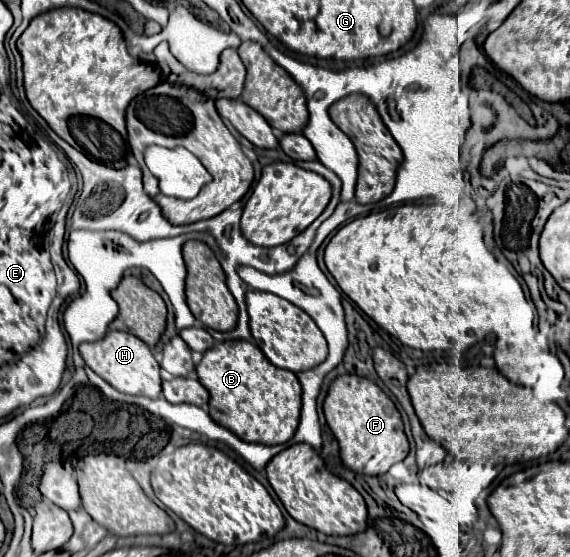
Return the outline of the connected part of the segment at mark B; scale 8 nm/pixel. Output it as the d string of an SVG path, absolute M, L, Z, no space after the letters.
M250 341L216 343L196 365L198 381L210 393L210 417L248 443L282 445L300 423L302 387L292 371L272 365Z

